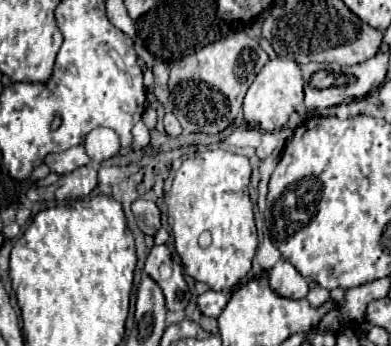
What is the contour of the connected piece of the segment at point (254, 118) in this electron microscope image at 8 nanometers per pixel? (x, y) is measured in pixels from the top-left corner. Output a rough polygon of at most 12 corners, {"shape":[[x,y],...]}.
{"shape":[[269,60],[247,90],[245,122],[283,128],[303,104],[301,66]]}

